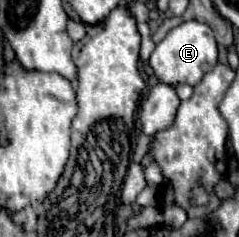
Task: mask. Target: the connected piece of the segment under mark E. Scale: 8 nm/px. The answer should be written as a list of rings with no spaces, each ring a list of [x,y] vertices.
[[[186,20],[172,28],[164,40],[154,48],[150,56],[150,66],[154,68],[154,74],[158,80],[176,86],[176,84],[190,84],[196,86],[204,74],[208,74],[218,60],[218,48],[214,40],[214,32],[208,24],[198,20]]]

